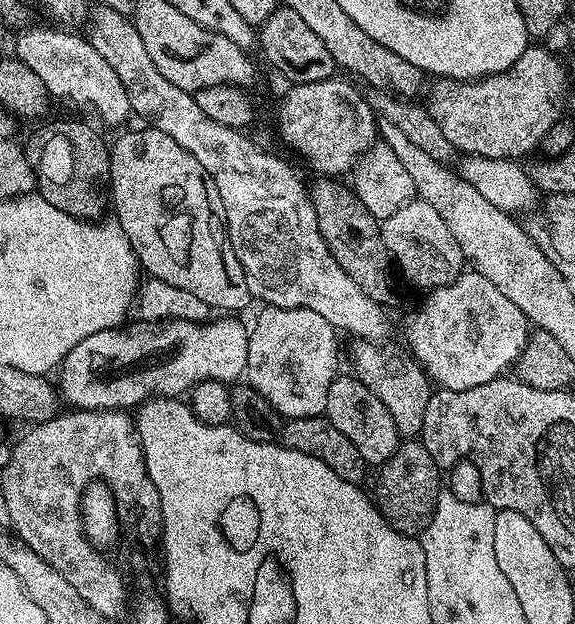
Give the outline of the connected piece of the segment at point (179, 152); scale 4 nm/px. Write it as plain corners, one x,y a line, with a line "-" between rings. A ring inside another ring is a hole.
144,129
127,131
117,143
112,143
109,152
111,210
117,213
115,221
133,245
140,269
144,273
146,270
149,278
157,278
199,296
214,311
241,312
237,310
251,302
251,295
243,268
227,249
227,227
203,164
199,164
187,148
181,148
171,140
167,132

